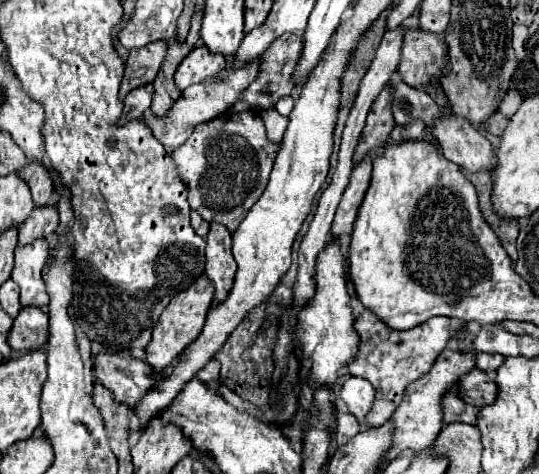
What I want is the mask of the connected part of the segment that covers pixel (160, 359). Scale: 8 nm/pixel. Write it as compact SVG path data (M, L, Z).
M204 273L202 277L198 277L198 281L194 281L194 285L190 285L190 289L184 289L174 299L170 299L168 307L160 315L158 325L152 331L152 341L146 347L146 361L156 371L162 371L162 369L170 367L172 359L178 357L200 335L200 331L206 323L208 309L212 305L212 297L214 297L214 285Z

